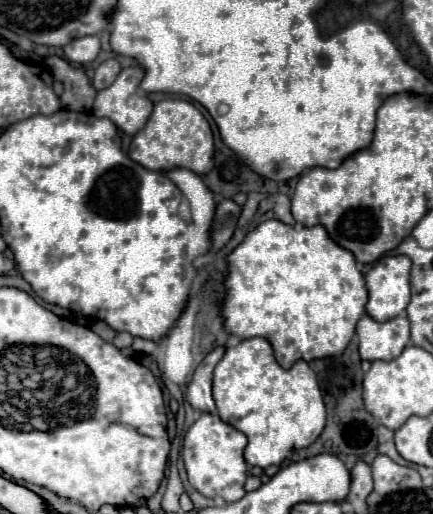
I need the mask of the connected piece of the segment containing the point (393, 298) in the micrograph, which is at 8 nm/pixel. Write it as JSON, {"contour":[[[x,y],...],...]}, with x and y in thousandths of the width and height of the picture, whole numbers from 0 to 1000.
{"contour":[[[938,496],[882,500],[845,535],[850,589],[845,609],[868,625],[896,625],[924,613],[947,574],[947,516]]]}

